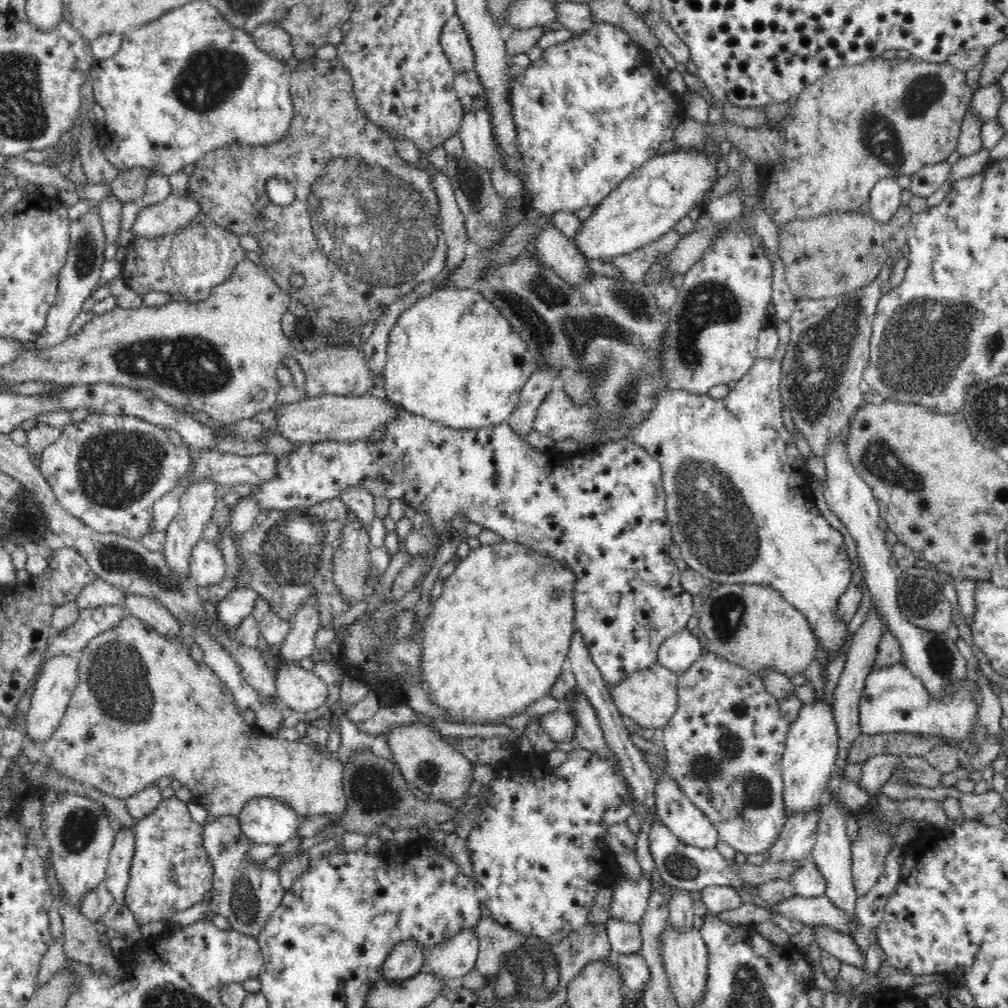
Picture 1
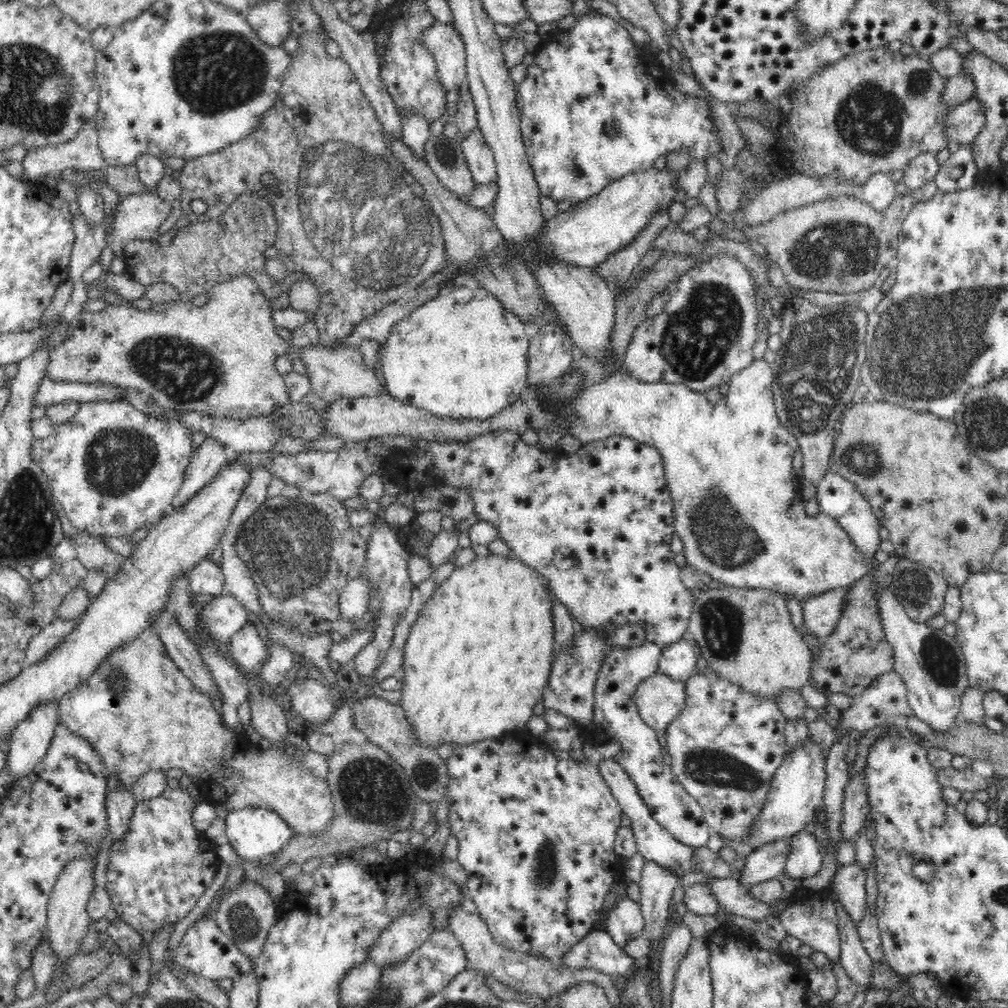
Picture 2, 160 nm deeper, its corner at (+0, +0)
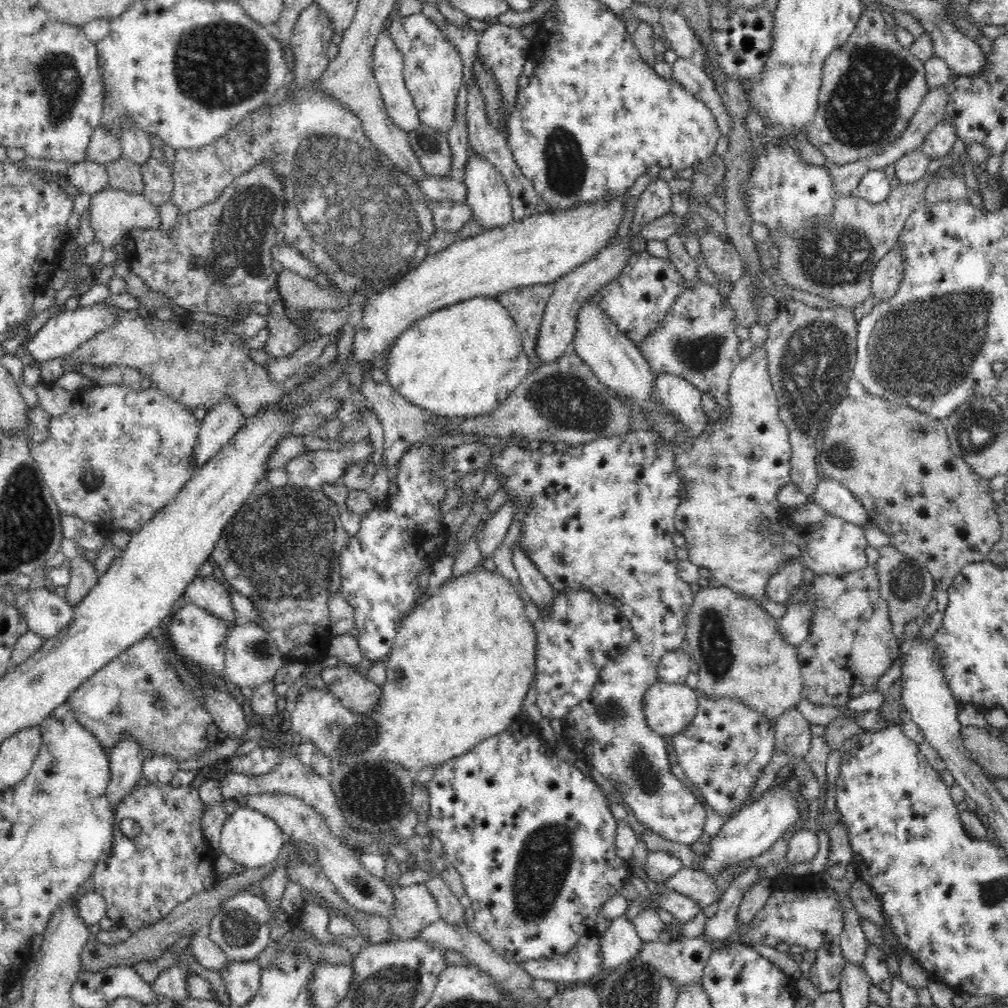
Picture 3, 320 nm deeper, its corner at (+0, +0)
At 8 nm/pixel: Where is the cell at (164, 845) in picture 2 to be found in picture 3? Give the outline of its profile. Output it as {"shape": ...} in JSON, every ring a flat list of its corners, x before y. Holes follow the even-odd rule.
{"shape":[[140,777,133,791,121,801,115,812,112,854,108,860,96,866,90,880,93,890,101,894,108,904,107,916,115,924,124,925,133,933,162,920,195,894,212,888,217,883,214,871,217,853,206,840,201,827,207,804,199,795,198,787,190,784,174,788,170,783,158,785],[124,819,132,819,139,824,140,833,137,836,128,838,122,833,120,823]]}

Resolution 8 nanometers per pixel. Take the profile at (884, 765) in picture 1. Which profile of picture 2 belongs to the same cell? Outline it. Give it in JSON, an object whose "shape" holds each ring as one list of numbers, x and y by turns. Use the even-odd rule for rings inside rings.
{"shape":[[863,770,861,773,850,779,846,785,844,795,844,818,840,823,842,833,841,842,856,840,864,825,868,812,868,791,865,788]]}

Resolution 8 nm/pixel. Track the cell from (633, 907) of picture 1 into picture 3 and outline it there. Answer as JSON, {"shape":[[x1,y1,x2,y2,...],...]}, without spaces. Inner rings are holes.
{"shape":[[625,916,614,918,610,926,600,933,600,955,603,970,611,970,622,962,636,957,643,948,633,922]]}

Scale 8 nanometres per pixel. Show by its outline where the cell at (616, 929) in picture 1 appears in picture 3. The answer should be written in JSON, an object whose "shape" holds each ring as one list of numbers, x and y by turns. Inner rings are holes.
{"shape":[[702,936,676,939,669,942,648,942,638,954,640,959,652,965,669,978,680,991,684,986,703,980,704,968,713,954,712,944]]}

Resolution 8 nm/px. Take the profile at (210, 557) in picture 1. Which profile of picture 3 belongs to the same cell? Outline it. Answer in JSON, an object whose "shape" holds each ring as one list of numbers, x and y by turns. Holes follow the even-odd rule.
{"shape":[[210,575,208,577,196,576,185,590,187,601,194,603,198,608,205,610,227,622,229,628,236,625,234,607,228,590]]}

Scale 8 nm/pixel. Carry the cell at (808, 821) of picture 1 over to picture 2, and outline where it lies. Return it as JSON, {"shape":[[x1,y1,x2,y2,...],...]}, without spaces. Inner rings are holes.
{"shape":[[791,837,774,840,754,849,741,870,739,883,748,890,760,882,778,878,785,870,786,859,791,849]]}

